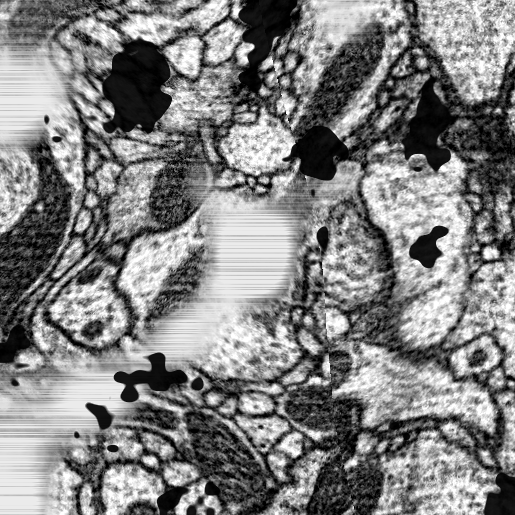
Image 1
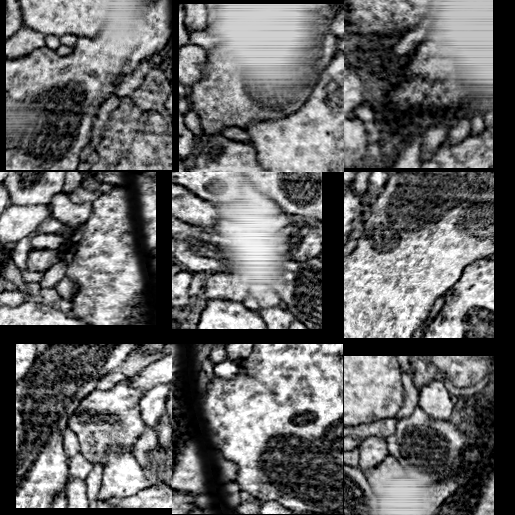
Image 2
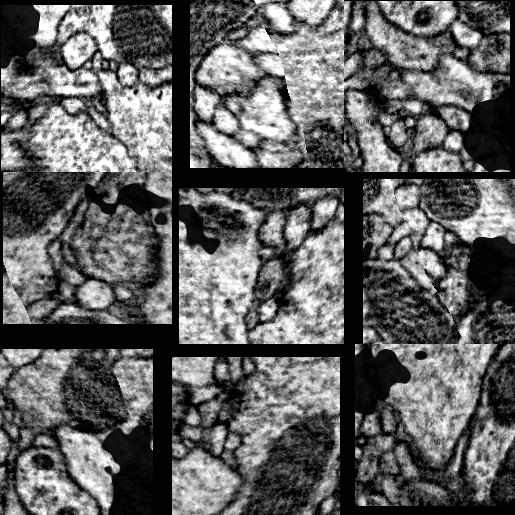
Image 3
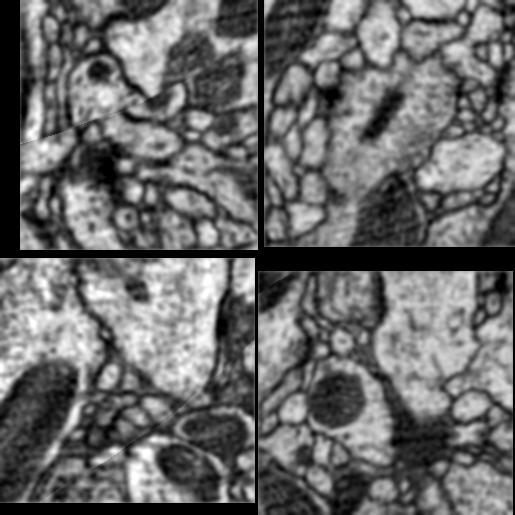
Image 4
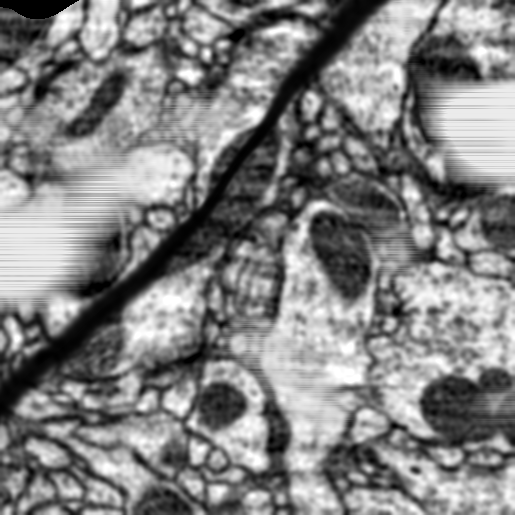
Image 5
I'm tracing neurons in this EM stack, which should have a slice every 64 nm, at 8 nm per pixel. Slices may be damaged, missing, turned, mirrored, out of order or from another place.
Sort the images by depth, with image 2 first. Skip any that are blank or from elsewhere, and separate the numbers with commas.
2, 1, 3, 4, 5

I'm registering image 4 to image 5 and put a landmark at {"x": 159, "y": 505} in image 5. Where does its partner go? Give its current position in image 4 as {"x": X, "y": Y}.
{"x": 293, "y": 509}

